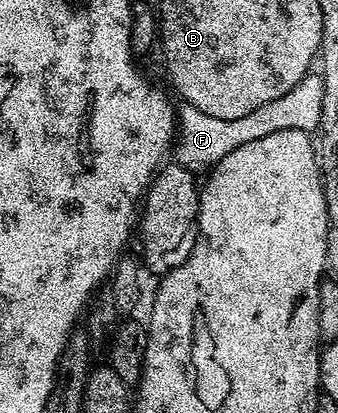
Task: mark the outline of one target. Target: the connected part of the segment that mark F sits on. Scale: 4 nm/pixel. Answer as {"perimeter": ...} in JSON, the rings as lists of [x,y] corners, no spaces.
{"perimeter":[[[307,75],[296,83],[296,87],[292,87],[292,91],[280,95],[280,99],[264,103],[264,107],[256,107],[252,115],[244,115],[240,119],[215,119],[212,115],[204,115],[204,111],[196,111],[196,107],[182,103],[176,109],[176,161],[189,173],[202,175],[220,163],[228,151],[236,151],[236,147],[244,147],[244,143],[252,143],[252,139],[264,139],[264,135],[272,135],[272,131],[285,129],[310,133],[317,130],[321,123],[322,79],[318,75]]]}

